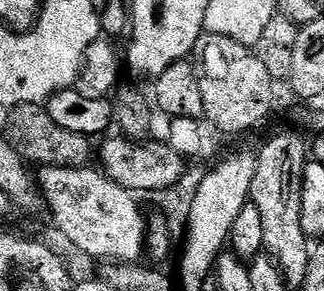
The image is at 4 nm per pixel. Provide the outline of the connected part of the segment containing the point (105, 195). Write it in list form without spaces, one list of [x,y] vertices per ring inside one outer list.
[[[44,166],[36,171],[37,189],[41,191],[44,205],[57,225],[57,230],[77,250],[89,258],[103,258],[106,263],[136,263],[146,253],[146,215],[141,215],[141,206],[136,202],[134,191],[115,184],[100,169],[89,170],[85,166]]]

